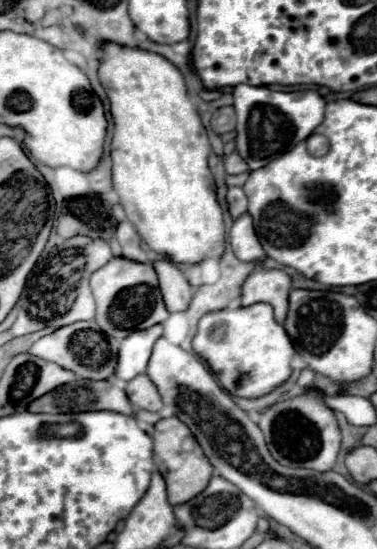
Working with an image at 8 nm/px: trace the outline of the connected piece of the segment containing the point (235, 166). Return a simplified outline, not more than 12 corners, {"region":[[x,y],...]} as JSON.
{"region":[[233,151],[225,157],[229,175],[247,173],[247,163]]}

